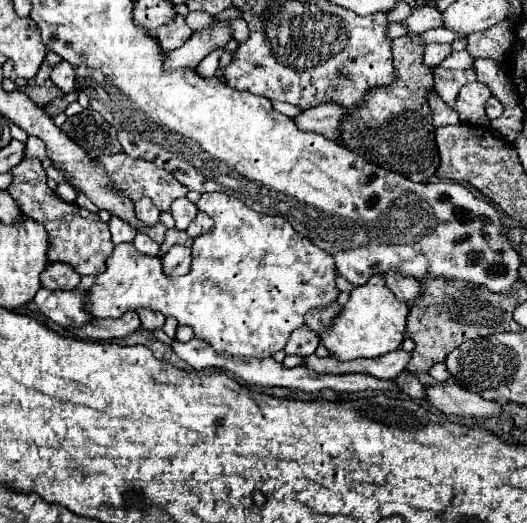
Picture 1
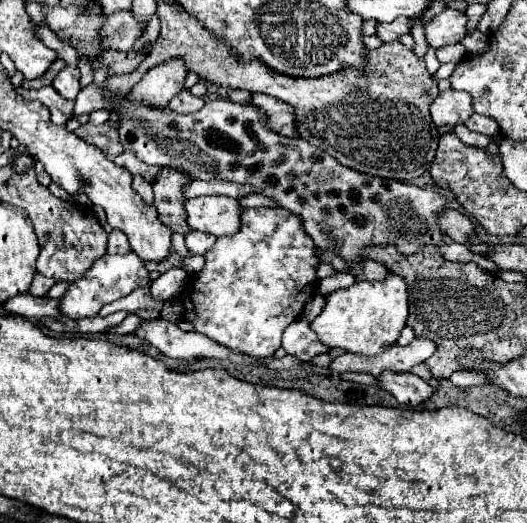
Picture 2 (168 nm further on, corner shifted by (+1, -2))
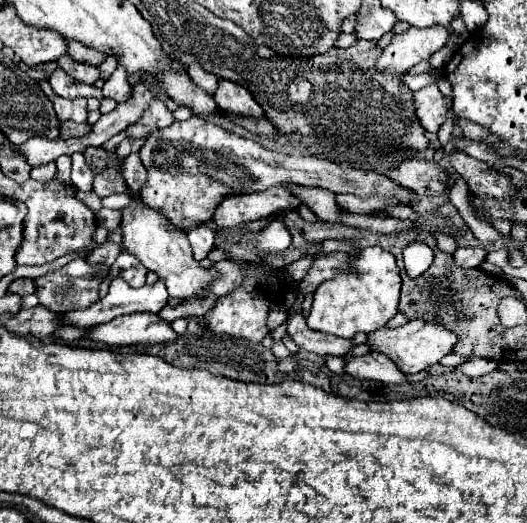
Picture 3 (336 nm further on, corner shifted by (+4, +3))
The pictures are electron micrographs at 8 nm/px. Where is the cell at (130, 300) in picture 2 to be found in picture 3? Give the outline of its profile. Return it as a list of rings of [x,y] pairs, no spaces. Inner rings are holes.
[[[121,251],[121,255],[117,257],[117,261],[111,266],[109,277],[99,287],[99,298],[105,297],[110,282],[114,278],[121,277],[121,279],[125,279],[131,287],[143,287],[145,285],[145,275],[147,275],[147,269],[133,255],[127,255],[125,251]]]

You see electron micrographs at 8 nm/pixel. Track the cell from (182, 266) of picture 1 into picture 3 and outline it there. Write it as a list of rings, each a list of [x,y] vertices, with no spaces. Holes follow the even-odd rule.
[[[113,279],[109,293],[93,303],[87,309],[69,311],[63,315],[65,323],[71,323],[75,327],[95,327],[99,323],[107,323],[115,317],[129,315],[129,313],[141,313],[151,311],[159,313],[163,305],[167,305],[169,293],[167,287],[163,287],[163,279],[155,281],[153,285],[145,285],[139,289],[127,287],[123,279]]]

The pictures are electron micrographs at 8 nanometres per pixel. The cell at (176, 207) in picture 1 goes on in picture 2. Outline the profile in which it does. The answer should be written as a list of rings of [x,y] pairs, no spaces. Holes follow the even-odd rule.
[[[200,196],[186,202],[188,224],[214,236],[230,236],[240,230],[242,206],[228,196]]]

